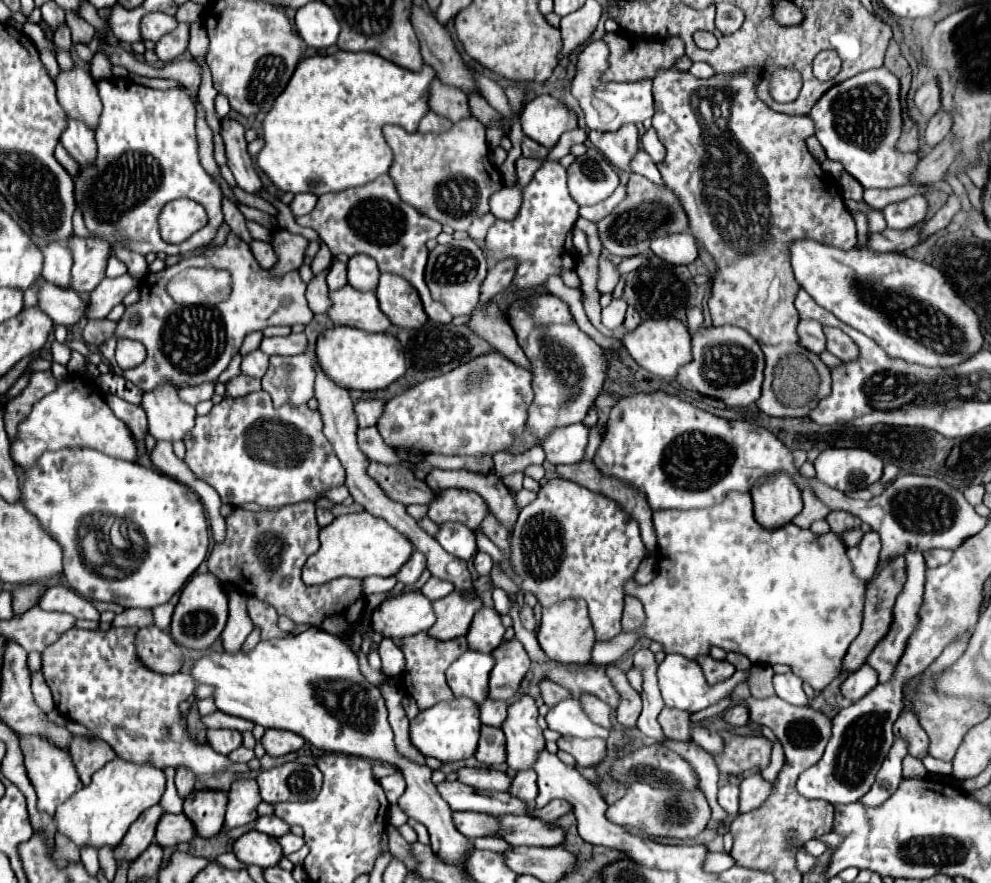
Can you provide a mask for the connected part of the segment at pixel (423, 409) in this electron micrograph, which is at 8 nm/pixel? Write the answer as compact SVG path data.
M489 350L487 354L475 356L467 364L461 364L447 374L419 382L403 394L387 400L385 410L377 422L377 430L383 436L385 444L393 450L415 448L423 454L483 458L493 456L495 452L505 452L513 446L513 442L523 442L527 448L535 446L537 438L527 430L527 408L531 406L531 402L531 372L507 360L501 352Z

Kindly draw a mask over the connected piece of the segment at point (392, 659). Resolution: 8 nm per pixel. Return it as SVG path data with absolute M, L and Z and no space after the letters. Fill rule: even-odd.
M383 638L379 644L379 656L381 656L381 668L389 678L397 678L405 668L403 652L395 646L391 638Z

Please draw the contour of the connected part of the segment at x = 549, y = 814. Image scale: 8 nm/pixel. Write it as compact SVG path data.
M551 800L541 810L529 810L531 816L539 816L539 818L543 818L547 822L555 822L559 816L563 816L567 812L571 812L571 804L567 800Z

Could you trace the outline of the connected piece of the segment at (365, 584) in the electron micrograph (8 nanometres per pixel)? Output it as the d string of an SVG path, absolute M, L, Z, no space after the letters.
M369 576L361 580L361 590L363 590L363 596L369 596L373 592L387 592L387 590L393 590L395 582L397 582L395 576L387 576L387 578Z

